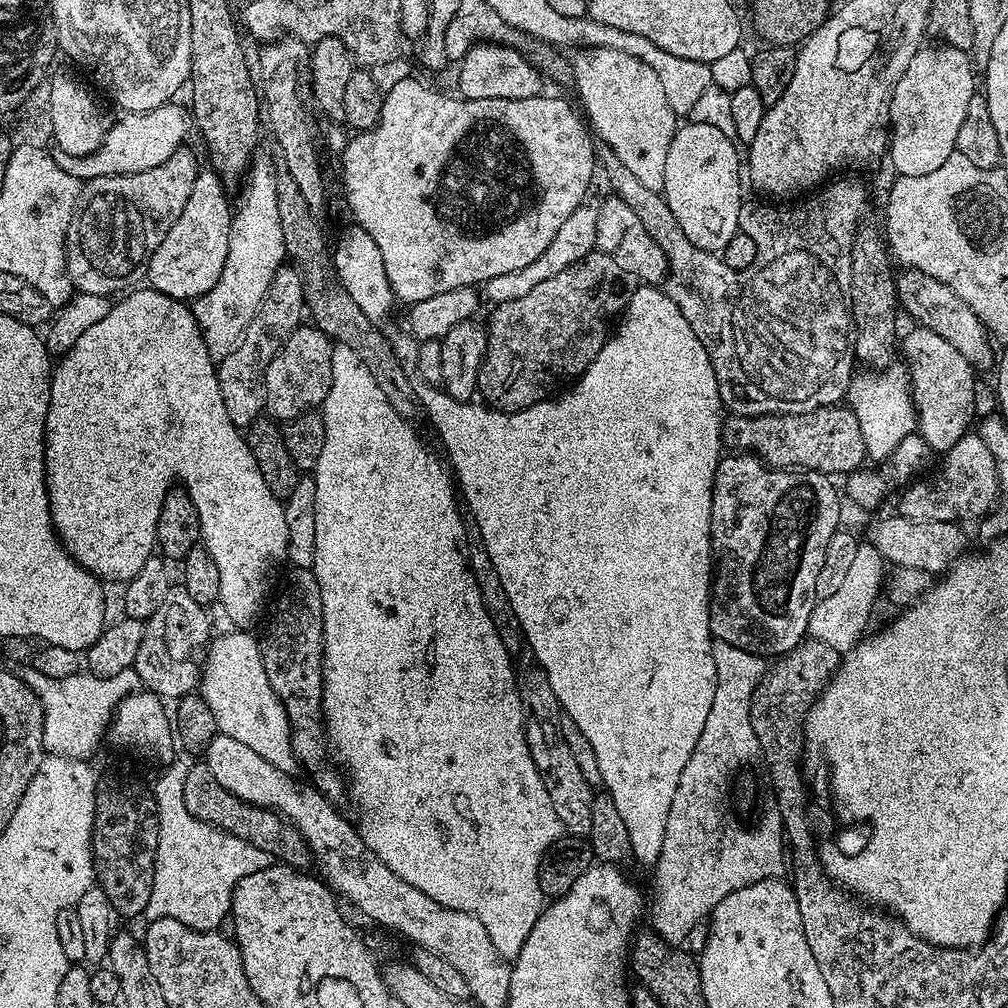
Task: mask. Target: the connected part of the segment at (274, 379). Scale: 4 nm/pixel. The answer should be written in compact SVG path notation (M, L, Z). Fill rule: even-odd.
M301 323L264 368L264 407L269 417L287 422L323 405L332 381L334 341L311 323Z

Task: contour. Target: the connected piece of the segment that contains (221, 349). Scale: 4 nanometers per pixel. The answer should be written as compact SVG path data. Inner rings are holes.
M260 154L253 159L246 173L248 185L240 196L240 205L235 205L234 215L231 217L228 253L221 277L208 292L204 302L208 304L196 302L191 305L210 358L214 362L224 360L226 354L230 354L240 343L240 337L243 336L250 318L254 318L266 294L266 286L270 286L274 274L285 263L282 221L278 216L277 177L278 168L276 170L272 165L270 157Z

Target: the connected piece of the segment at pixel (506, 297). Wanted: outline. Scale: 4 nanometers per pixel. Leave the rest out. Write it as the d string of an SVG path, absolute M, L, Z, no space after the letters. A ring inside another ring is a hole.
M585 202L580 205L566 222L562 222L562 227L558 229L558 234L550 241L550 246L534 258L534 262L529 262L527 266L522 266L522 270L510 270L510 274L498 274L497 278L485 281L482 286L483 297L491 301L492 304L502 302L514 302L514 298L523 298L525 294L530 294L534 286L541 282L546 282L546 278L554 278L566 270L566 266L574 266L582 258L586 258L596 248L596 213L597 209L590 206L591 203Z

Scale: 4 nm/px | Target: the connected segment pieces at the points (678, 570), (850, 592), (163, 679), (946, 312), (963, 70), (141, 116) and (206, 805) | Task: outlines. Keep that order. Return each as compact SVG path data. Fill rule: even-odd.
M640 286L637 292L635 289L629 295L627 309L619 324L620 329L617 332L615 329L609 335L594 362L590 362L588 369L569 387L573 388L562 393L557 400L539 400L534 406L517 412L499 412L497 408L487 407L480 402L455 400L444 392L443 387L430 386L424 391L422 412L428 415L433 430L440 435L448 451L447 463L450 468L452 463L451 471L459 495L463 503L464 500L468 503L476 519L476 528L484 543L483 555L490 558L501 579L502 590L506 590L506 598L510 598L510 606L514 606L526 648L532 651L536 659L533 661L546 674L550 690L554 690L554 698L560 704L561 713L570 717L574 726L582 730L586 742L590 742L590 750L594 750L594 758L598 758L603 787L618 809L618 814L622 814L622 822L626 822L634 860L652 866L662 850L666 814L670 814L674 790L678 790L682 766L690 762L690 754L694 754L694 746L698 746L698 737L706 727L710 706L714 706L716 667L712 653L714 637L708 613L708 597L712 595L714 575L710 506L714 474L722 455L722 401L714 366L702 342L698 342L698 334L690 330L690 322L682 318L682 310L674 306L663 287Z
M870 542L859 543L858 551L854 554L853 563L841 583L841 588L829 598L819 599L811 611L808 623L809 635L830 645L837 653L847 653L867 631L865 628L870 620L870 612L879 590L881 593L885 576L886 561L881 552Z
M173 586L168 589L166 598L162 598L158 610L154 610L154 614L144 621L142 646L138 646L134 676L139 683L140 680L144 683L141 685L148 692L155 693L165 701L175 702L197 691L202 675L202 664L198 657L210 640L208 616L204 612L207 611L194 602L190 594L186 594L183 586Z
M912 272L904 276L900 282L900 293L904 305L907 305L907 308L918 317L921 329L946 338L946 342L950 342L950 346L954 346L954 350L958 350L958 354L962 354L962 358L966 358L966 362L970 362L973 369L993 367L993 341L990 339L988 329L984 327L978 314L974 314L970 305L953 288L938 282L938 278L925 279L924 276Z
M930 44L922 46L910 60L902 78L895 86L891 96L891 118L889 120L890 139L888 159L890 158L897 175L917 177L938 170L943 162L955 151L959 127L965 121L970 98L975 96L974 69L971 57L965 49L952 45Z
M176 102L163 104L149 112L130 112L121 115L121 120L109 127L106 138L98 150L89 156L69 156L66 160L68 173L74 177L125 176L131 172L141 172L157 168L166 162L176 149L185 143L184 135L190 132L190 116L176 105Z
M193 763L190 774L183 783L182 791L186 810L190 810L190 814L194 818L200 819L226 834L233 835L235 838L242 838L246 842L258 846L258 850L266 850L266 854L273 861L287 864L290 868L304 870L309 867L307 864L313 863L312 852L294 825L289 824L277 812L248 804L242 798L230 794L230 790L218 786L218 782L214 782L214 774L210 774L207 764Z

